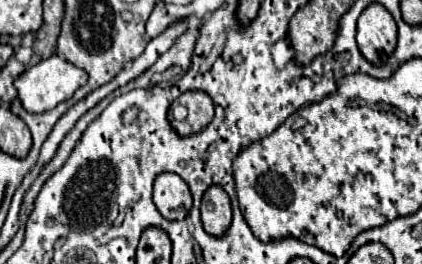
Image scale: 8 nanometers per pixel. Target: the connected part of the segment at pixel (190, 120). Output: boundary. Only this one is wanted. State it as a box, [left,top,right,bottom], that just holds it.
[168,92,214,136]

